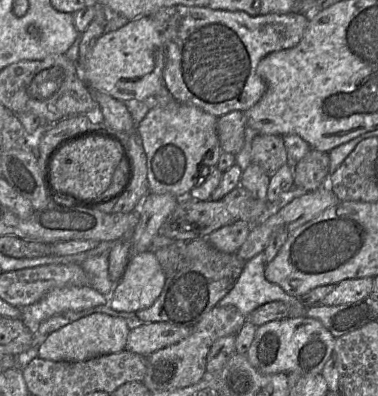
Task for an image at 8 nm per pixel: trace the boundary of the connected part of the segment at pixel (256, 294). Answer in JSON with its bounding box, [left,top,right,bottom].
[219,252,299,320]

